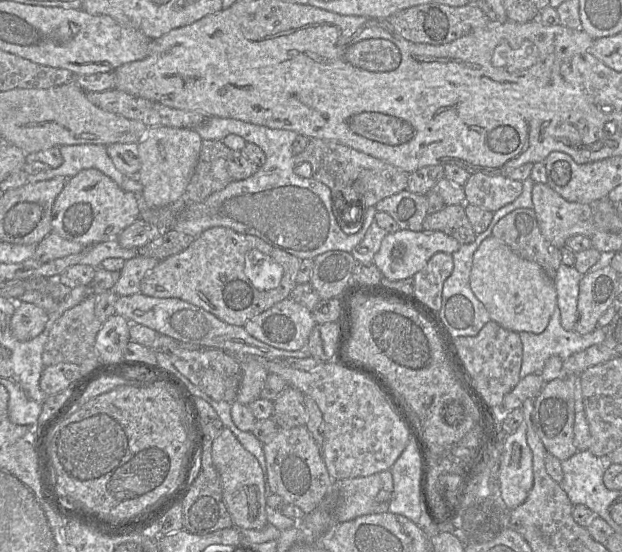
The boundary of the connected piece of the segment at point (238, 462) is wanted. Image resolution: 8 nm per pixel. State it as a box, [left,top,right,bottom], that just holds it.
[212,427,268,529]

